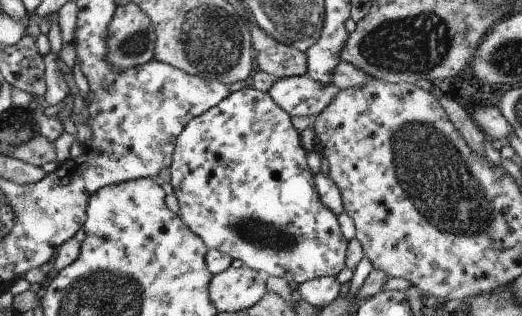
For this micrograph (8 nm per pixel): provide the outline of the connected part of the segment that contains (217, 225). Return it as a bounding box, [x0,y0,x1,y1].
[169,87,348,285]

